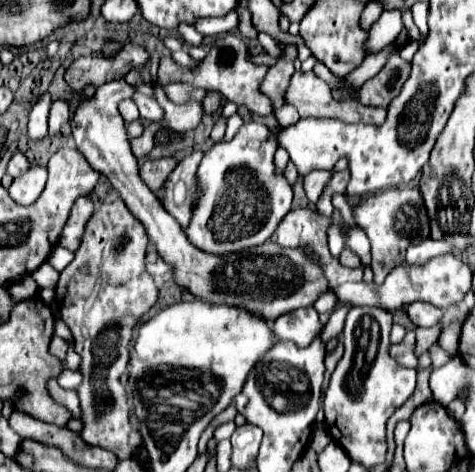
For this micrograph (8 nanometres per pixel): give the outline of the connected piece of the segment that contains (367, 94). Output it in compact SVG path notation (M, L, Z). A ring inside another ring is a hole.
M391 55L385 67L361 87L359 101L363 105L387 109L389 103L399 95L409 73L411 73L411 63L401 59L399 55Z

